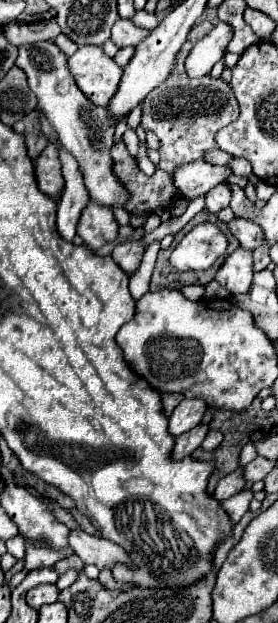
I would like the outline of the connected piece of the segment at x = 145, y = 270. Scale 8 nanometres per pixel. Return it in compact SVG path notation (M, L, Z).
M154 241L147 247L142 265L130 279L130 295L134 301L138 301L148 291L148 283L150 283L160 248L159 241Z

